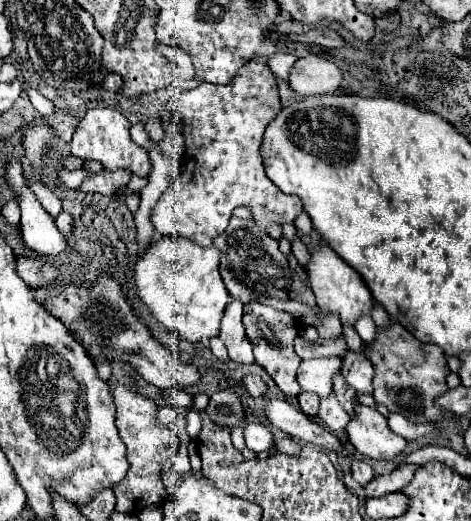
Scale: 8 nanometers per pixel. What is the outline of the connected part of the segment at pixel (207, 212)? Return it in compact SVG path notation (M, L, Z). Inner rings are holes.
M254 57L254 61L248 61L238 71L238 77L234 77L234 81L226 85L200 83L194 89L182 91L178 111L184 115L186 161L178 177L172 181L166 193L158 199L158 205L152 209L150 221L156 231L160 231L162 235L182 235L206 247L212 245L214 237L218 237L228 227L228 221L236 207L248 207L254 223L262 231L266 231L270 225L282 227L284 223L294 223L294 219L304 211L302 201L296 195L282 193L270 179L266 179L260 155L264 131L270 121L274 121L274 117L282 111L276 77L268 67L268 57Z

